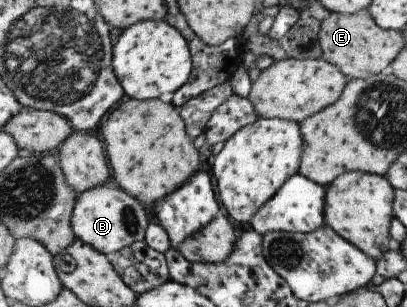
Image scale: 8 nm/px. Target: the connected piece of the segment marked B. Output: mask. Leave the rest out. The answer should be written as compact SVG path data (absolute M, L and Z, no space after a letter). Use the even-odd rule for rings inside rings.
M106 182L77 194L70 216L70 227L75 239L104 255L143 241L145 227L148 225L148 217L141 203L124 190L109 187Z

